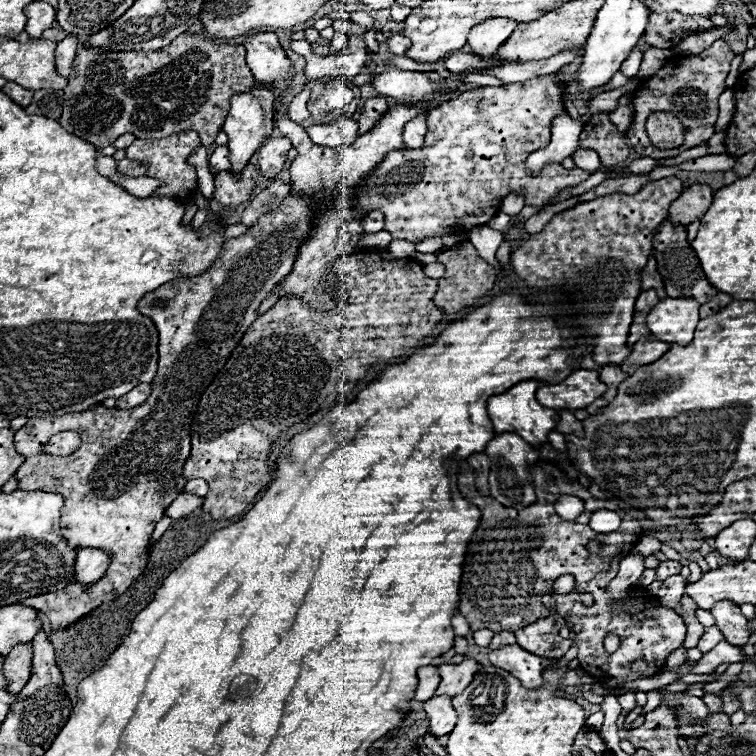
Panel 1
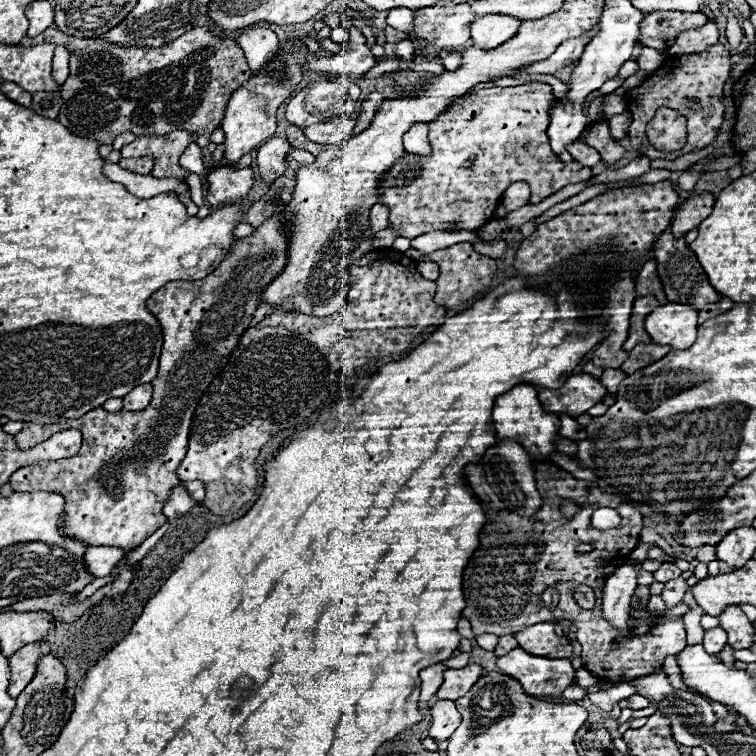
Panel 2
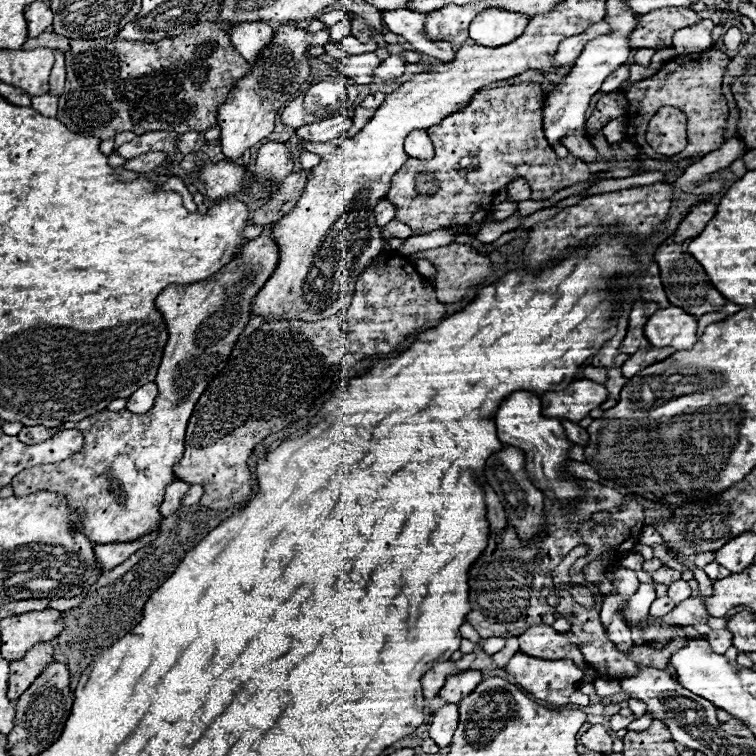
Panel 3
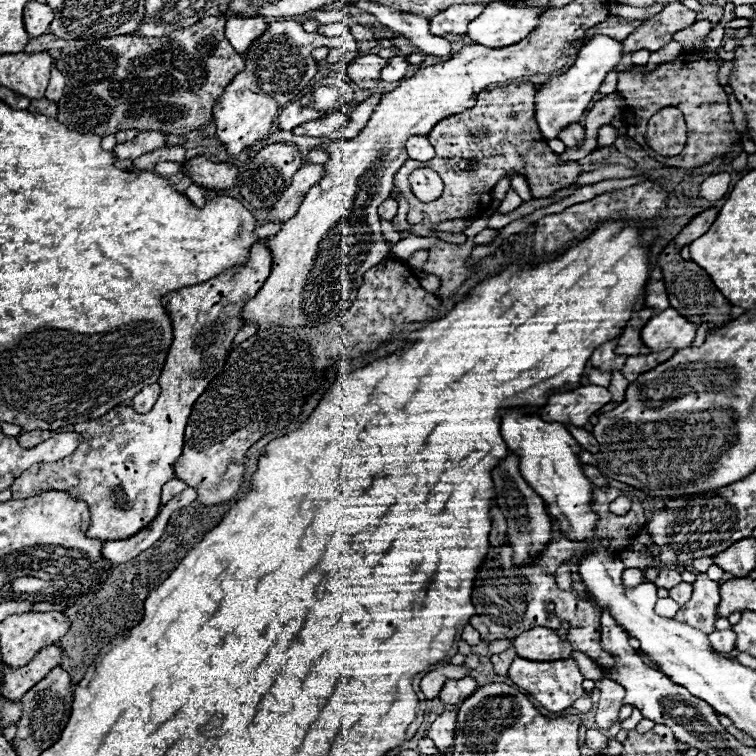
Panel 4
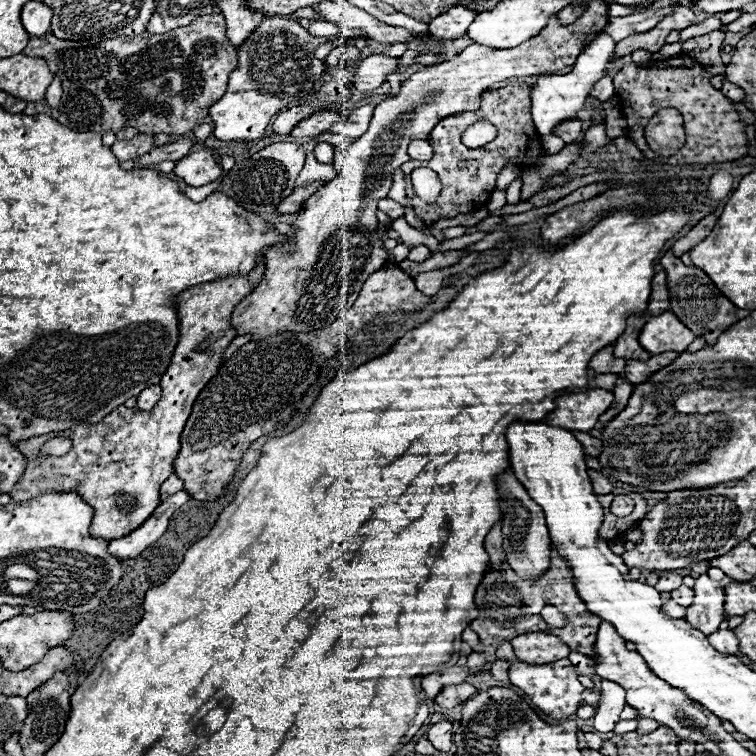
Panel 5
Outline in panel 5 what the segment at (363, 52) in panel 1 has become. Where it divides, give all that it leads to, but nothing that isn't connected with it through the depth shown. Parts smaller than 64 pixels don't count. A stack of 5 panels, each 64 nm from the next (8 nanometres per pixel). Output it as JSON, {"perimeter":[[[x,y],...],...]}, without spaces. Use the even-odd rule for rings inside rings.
{"perimeter":[[[368,56],[360,60],[356,74],[354,74],[354,88],[360,92],[372,92],[374,88],[382,86],[388,78],[388,74],[394,74],[398,70],[398,58],[392,56]]]}

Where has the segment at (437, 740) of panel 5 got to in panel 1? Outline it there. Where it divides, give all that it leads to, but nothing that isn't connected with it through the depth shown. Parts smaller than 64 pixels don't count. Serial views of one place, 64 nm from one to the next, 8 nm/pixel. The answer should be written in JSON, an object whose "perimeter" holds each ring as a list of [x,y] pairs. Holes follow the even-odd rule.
{"perimeter":[[[434,696],[432,700],[424,702],[424,710],[430,718],[430,734],[436,738],[450,734],[458,724],[458,714],[448,696]]]}

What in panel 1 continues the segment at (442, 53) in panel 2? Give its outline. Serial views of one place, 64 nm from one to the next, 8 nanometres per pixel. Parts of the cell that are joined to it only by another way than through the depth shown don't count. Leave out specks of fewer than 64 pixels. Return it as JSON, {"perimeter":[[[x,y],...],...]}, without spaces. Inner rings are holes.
{"perimeter":[[[462,50],[444,58],[444,66],[450,72],[470,72],[472,70],[476,74],[480,74],[480,68],[484,68],[478,58],[474,58],[470,52],[462,52]]]}

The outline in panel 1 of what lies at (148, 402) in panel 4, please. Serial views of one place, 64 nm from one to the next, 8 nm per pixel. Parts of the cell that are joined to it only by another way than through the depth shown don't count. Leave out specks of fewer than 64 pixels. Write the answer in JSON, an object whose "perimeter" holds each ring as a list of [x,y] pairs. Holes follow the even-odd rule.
{"perimeter":[[[138,384],[138,386],[134,386],[128,394],[124,394],[124,396],[118,400],[118,408],[124,408],[124,410],[136,408],[136,406],[140,406],[144,400],[148,400],[148,396],[150,396],[150,384]]]}

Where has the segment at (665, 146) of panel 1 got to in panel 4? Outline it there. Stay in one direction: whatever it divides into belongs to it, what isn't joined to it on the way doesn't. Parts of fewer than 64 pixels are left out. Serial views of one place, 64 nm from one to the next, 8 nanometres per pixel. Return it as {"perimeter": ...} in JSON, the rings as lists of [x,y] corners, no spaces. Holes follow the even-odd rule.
{"perimeter":[[[664,108],[650,118],[645,135],[646,143],[662,156],[676,156],[686,146],[684,116],[676,108]]]}

